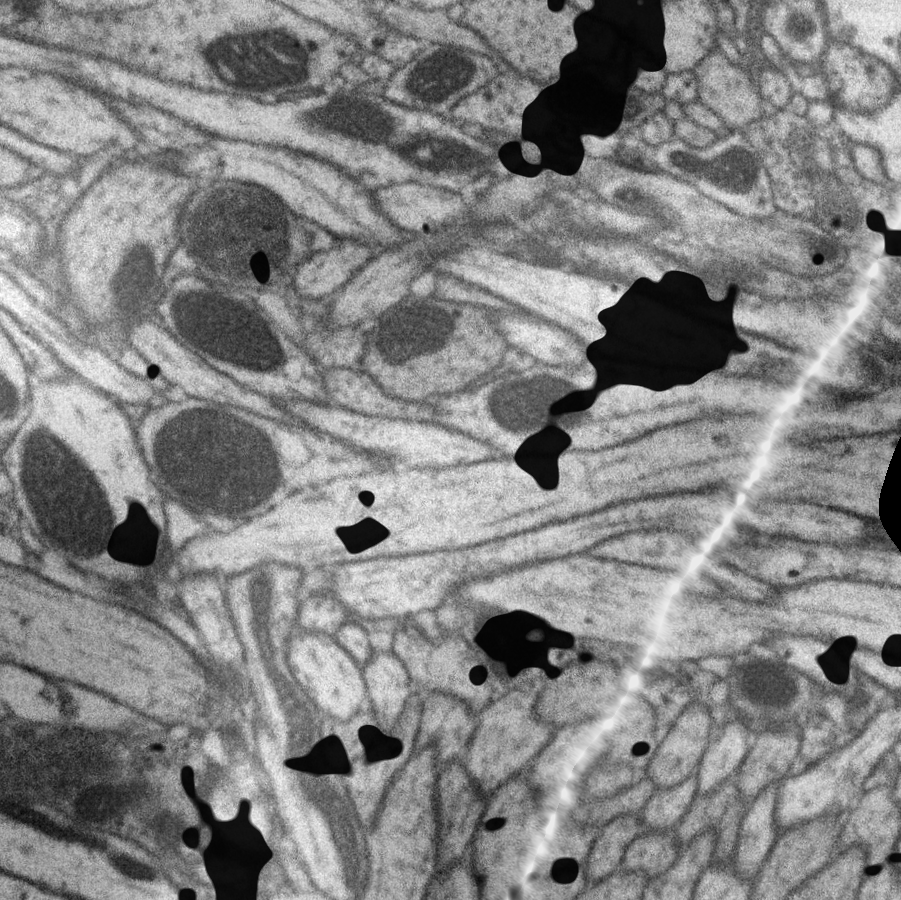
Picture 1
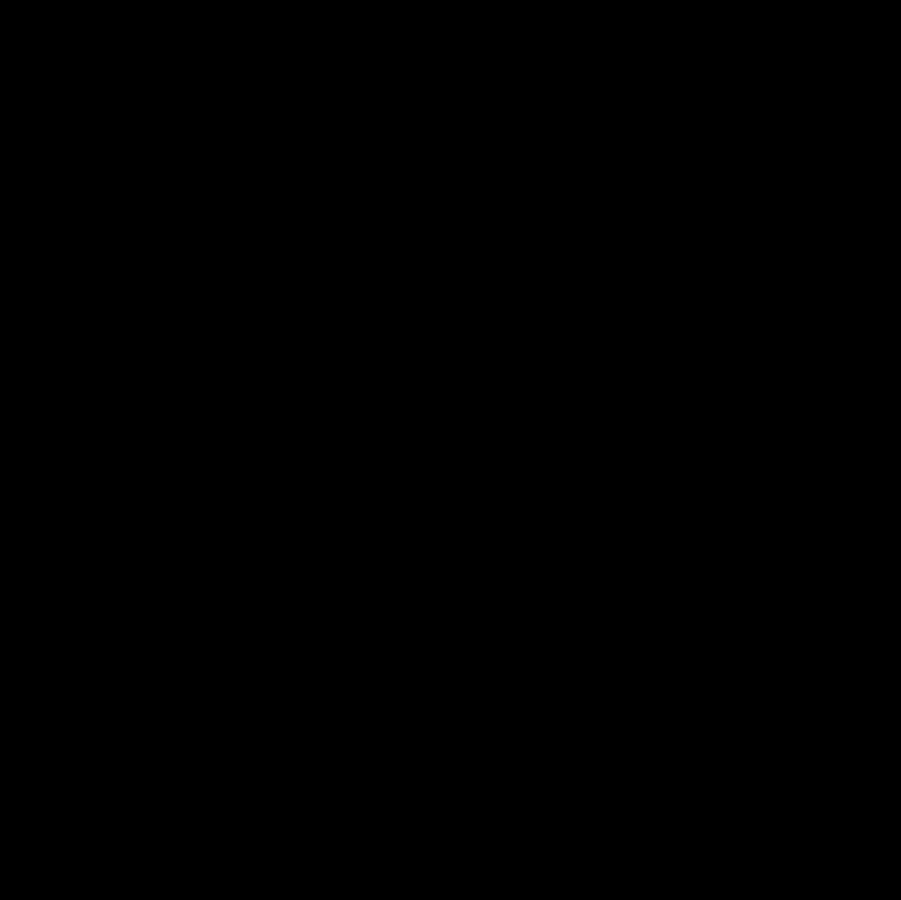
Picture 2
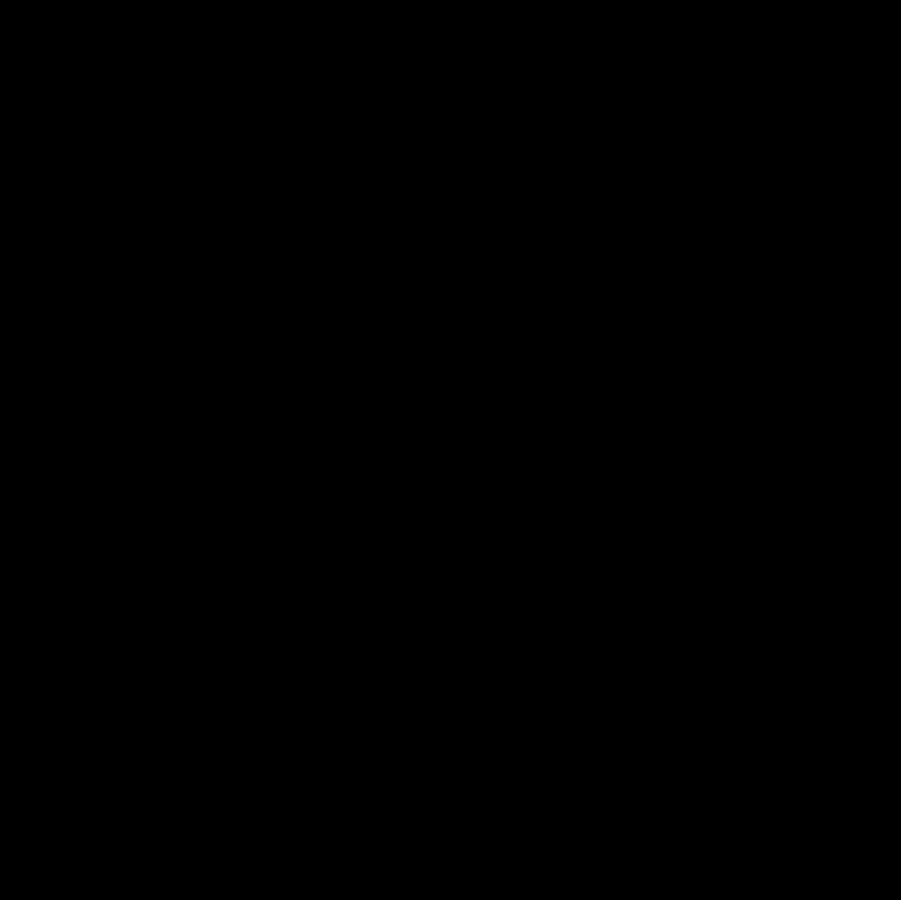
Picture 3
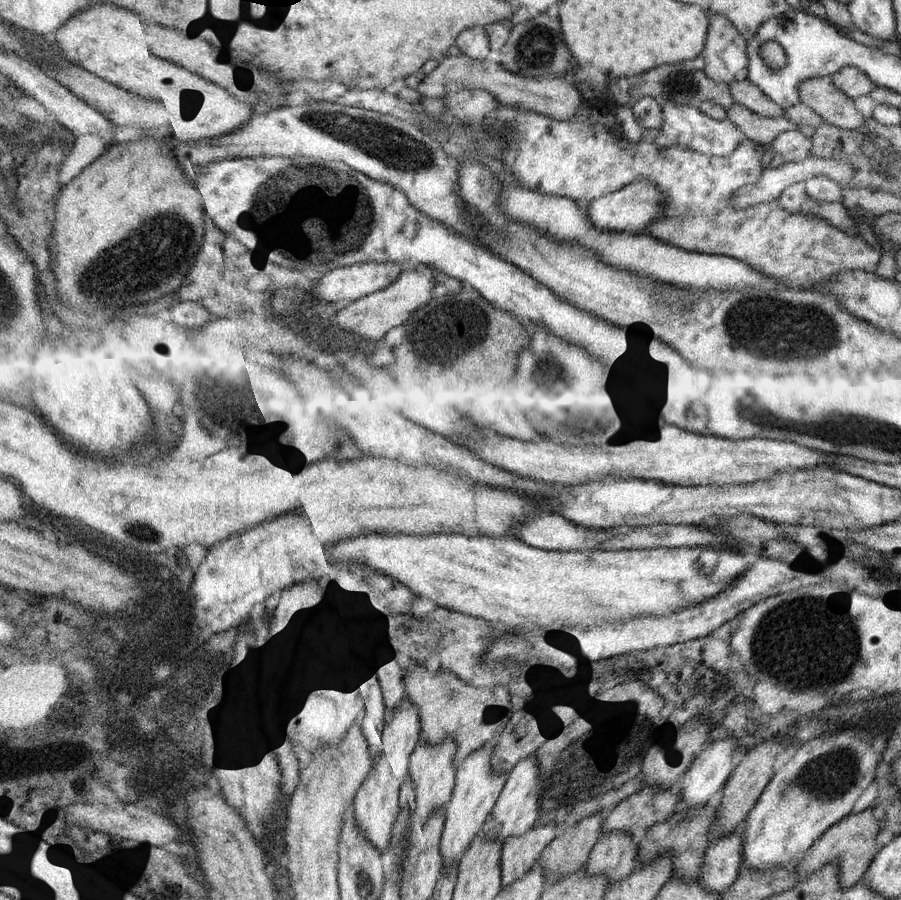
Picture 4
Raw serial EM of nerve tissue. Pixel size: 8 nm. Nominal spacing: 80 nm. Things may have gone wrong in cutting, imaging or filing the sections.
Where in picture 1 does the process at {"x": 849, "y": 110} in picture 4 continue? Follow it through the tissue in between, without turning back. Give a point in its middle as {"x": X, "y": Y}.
{"x": 724, "y": 89}

